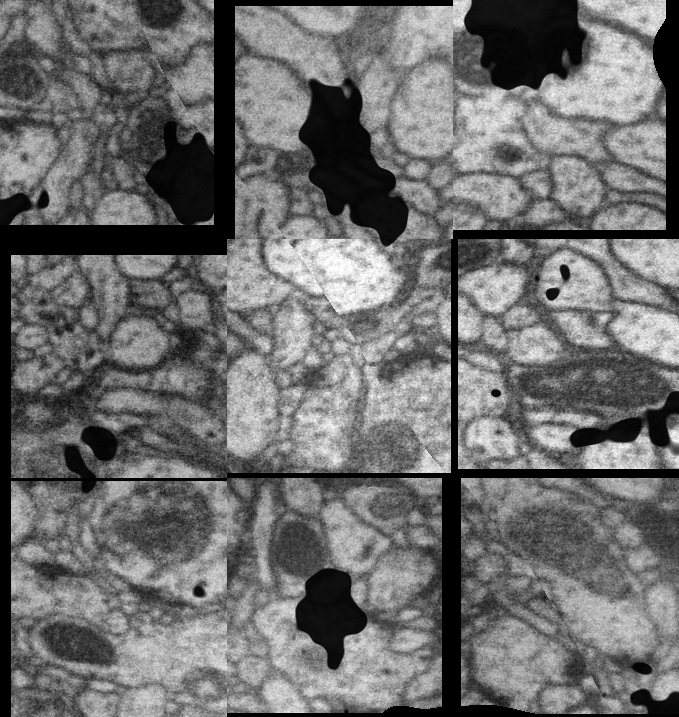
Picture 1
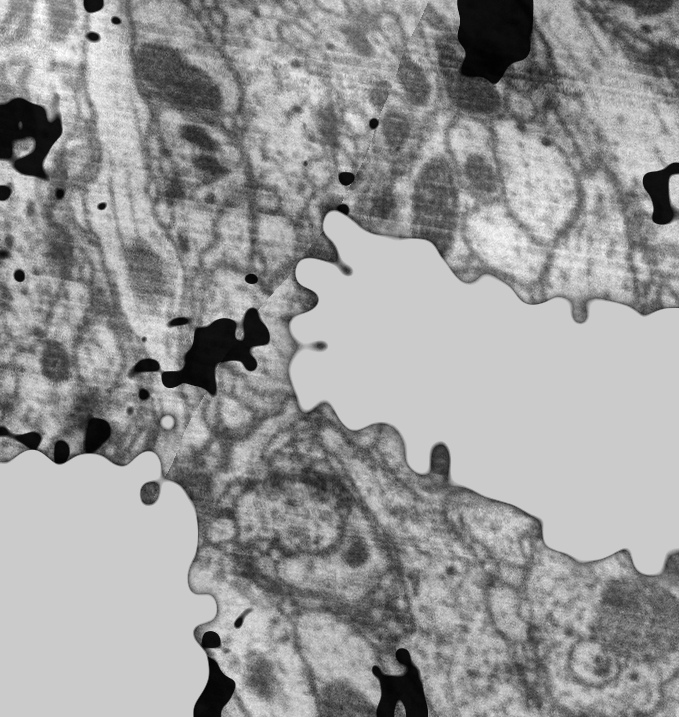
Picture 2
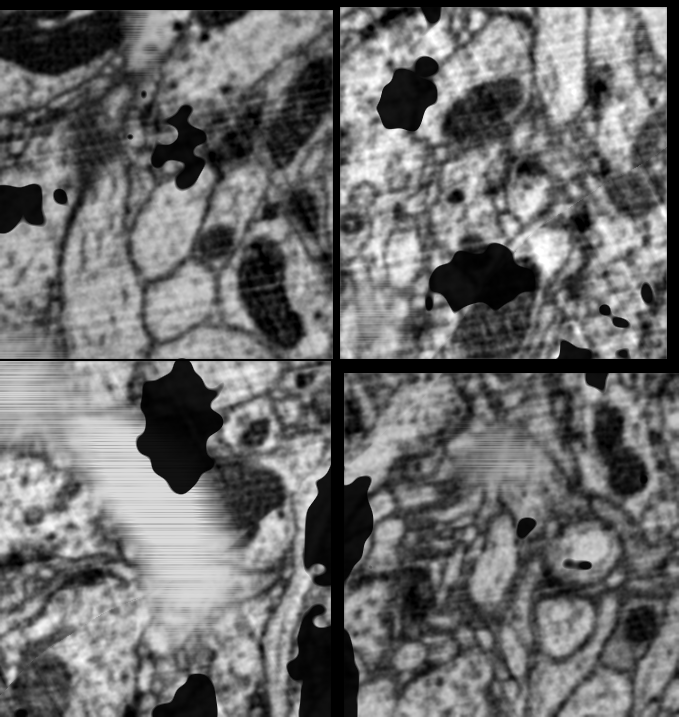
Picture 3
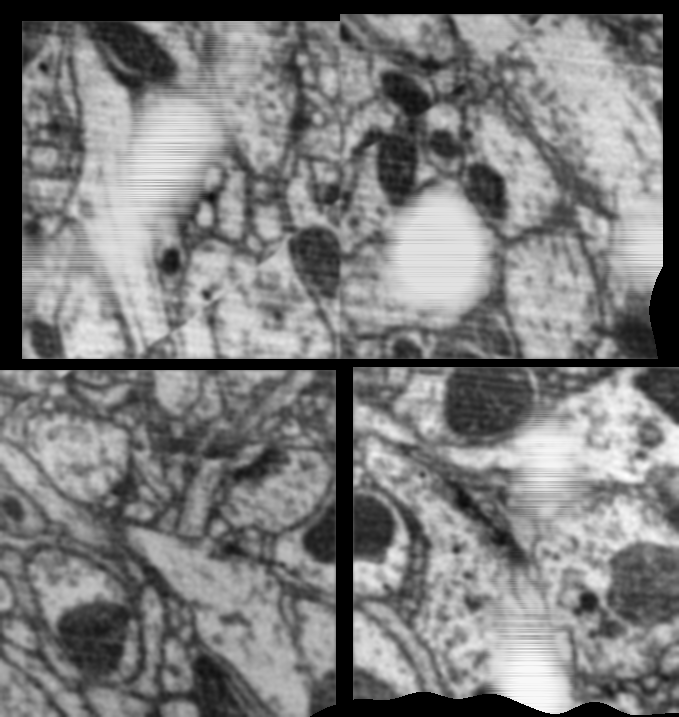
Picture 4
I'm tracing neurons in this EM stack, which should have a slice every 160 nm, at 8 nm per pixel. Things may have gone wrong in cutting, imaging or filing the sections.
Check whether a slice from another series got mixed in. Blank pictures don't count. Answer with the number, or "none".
1

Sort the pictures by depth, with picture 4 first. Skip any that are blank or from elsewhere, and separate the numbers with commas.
4, 2, 3

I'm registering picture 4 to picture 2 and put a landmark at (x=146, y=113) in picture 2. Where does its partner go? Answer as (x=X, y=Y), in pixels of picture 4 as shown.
(x=126, y=100)

